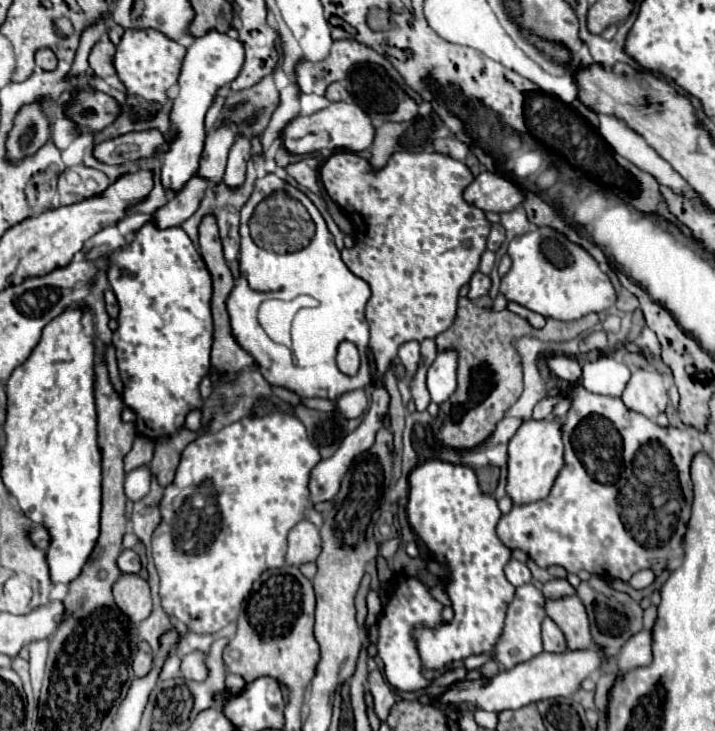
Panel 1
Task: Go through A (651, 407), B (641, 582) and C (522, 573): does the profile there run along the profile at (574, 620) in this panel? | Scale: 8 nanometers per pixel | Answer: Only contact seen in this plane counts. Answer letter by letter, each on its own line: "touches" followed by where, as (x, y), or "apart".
A: apart
B: apart
C: apart

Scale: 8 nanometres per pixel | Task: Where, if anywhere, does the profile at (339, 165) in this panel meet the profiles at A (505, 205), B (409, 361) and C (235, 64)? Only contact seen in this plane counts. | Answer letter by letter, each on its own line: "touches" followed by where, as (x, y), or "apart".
A: touches (467, 201)
B: touches (406, 341)
C: apart

